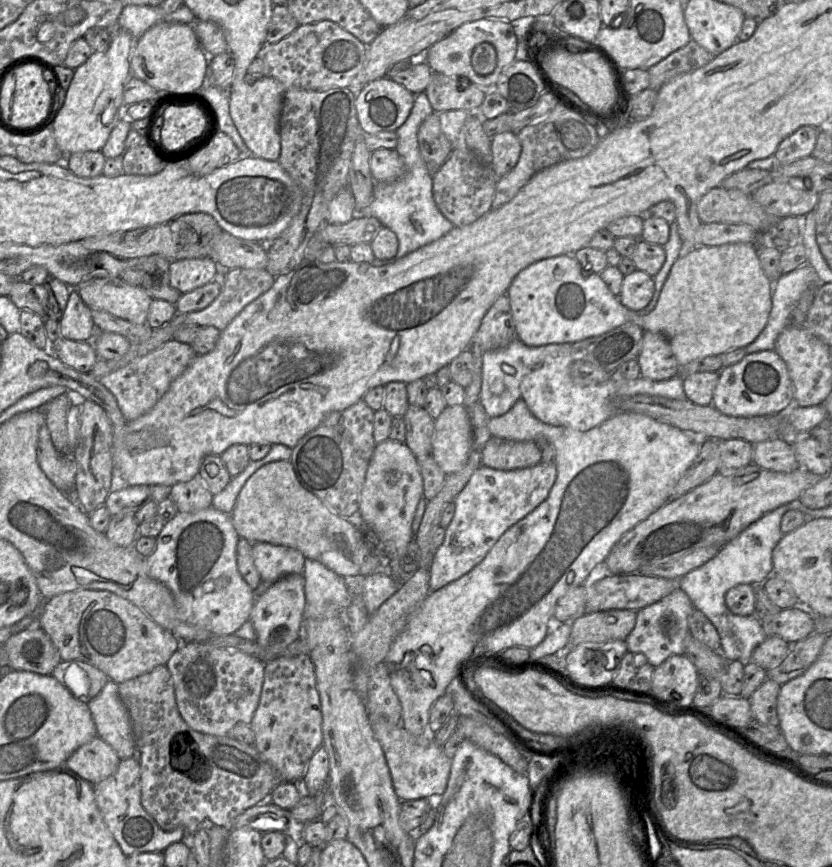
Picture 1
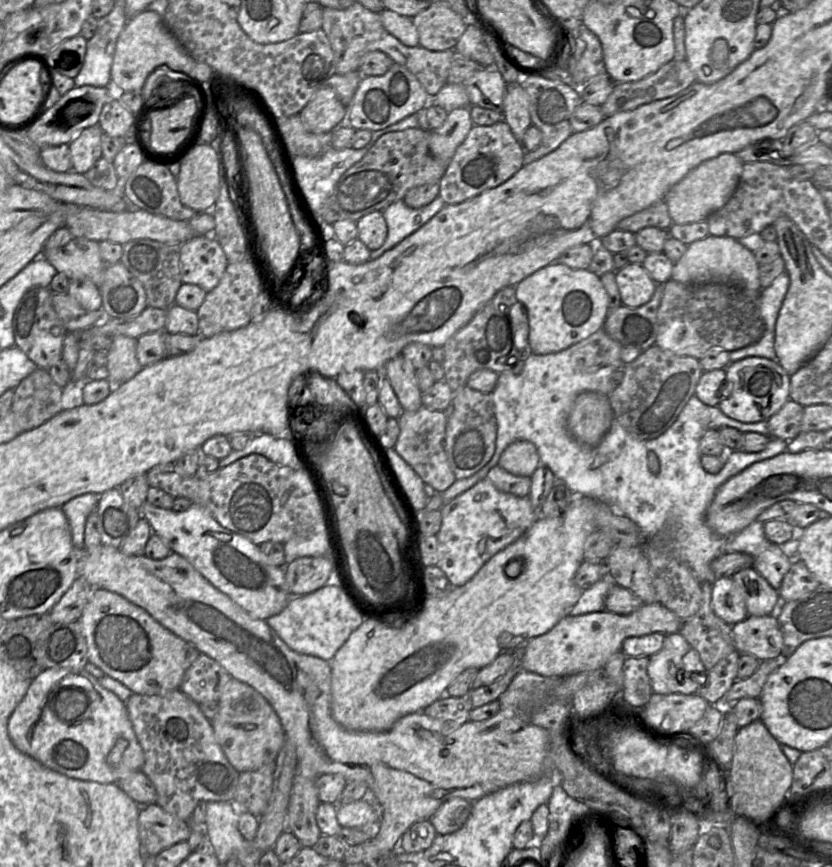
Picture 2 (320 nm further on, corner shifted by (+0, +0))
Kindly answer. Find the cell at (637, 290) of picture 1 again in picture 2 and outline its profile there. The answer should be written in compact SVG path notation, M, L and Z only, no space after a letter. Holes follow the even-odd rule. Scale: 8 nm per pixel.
M628 263L614 271L621 303L636 308L647 303L653 296L657 283L641 264Z

